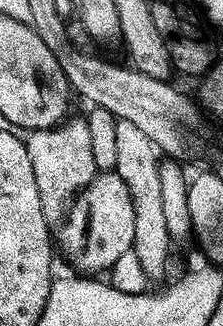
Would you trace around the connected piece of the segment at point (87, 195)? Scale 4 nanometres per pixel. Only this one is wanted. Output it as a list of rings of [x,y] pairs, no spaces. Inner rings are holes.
[[[99,172],[75,200],[67,216],[66,227],[72,231],[81,231],[84,235],[84,247],[73,269],[79,276],[98,277],[107,274],[114,269],[121,256],[133,252],[135,204],[132,203],[132,195],[118,172]]]

